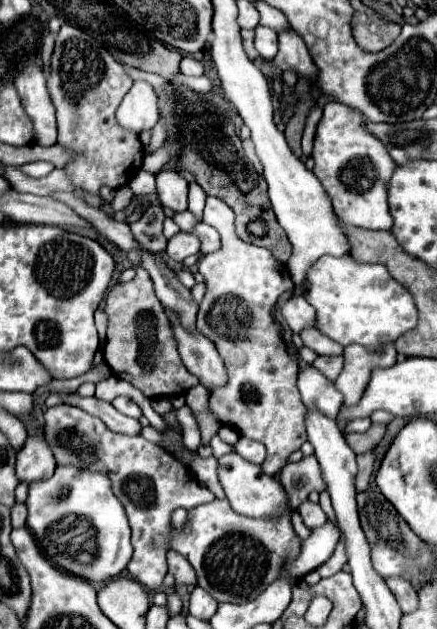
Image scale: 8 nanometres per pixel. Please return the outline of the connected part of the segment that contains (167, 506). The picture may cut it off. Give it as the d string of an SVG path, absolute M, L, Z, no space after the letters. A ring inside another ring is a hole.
M61 404L45 410L43 436L59 466L71 464L79 468L89 468L109 476L115 496L121 500L129 526L133 530L133 558L127 566L131 576L147 590L159 590L167 574L167 540L171 526L171 512L177 508L195 508L197 504L207 504L215 500L215 494L201 488L195 474L187 470L173 454L147 442L143 436L133 438L125 434L111 432L97 416L85 410L73 410L75 406Z

